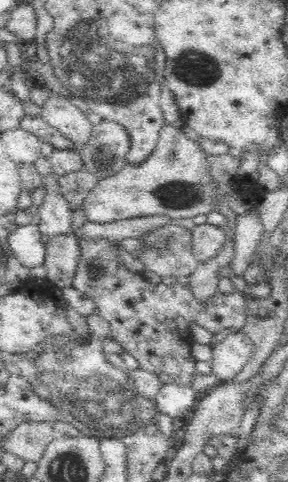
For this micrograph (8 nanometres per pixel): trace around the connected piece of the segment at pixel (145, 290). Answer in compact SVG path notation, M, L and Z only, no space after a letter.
M77 236L77 244L79 249L78 261L76 265L76 271L72 275L72 285L70 287L77 289L86 299L93 301L93 304L96 307L96 310L106 321L109 323L109 336L121 347L122 351L129 353L134 356L134 359L138 361L138 371L146 371L153 373L162 384L174 382L180 384L181 386L191 386L194 385L194 377L196 377L196 362L197 360L192 355L192 344L193 337L192 332L190 332L190 323L195 321L202 329L205 331L210 331L213 334L224 334L227 331L233 329L233 331L242 330L245 326L245 321L247 318L248 310L248 301L246 301L246 295L242 290L235 290L232 293L222 293L222 291L216 290L212 295L209 295L206 298L197 298L195 293L192 291L192 285L190 283L152 283L152 281L146 281L145 277L140 272L135 272L130 270L122 258L122 245L120 245L120 240L114 238L109 238L108 236Z

